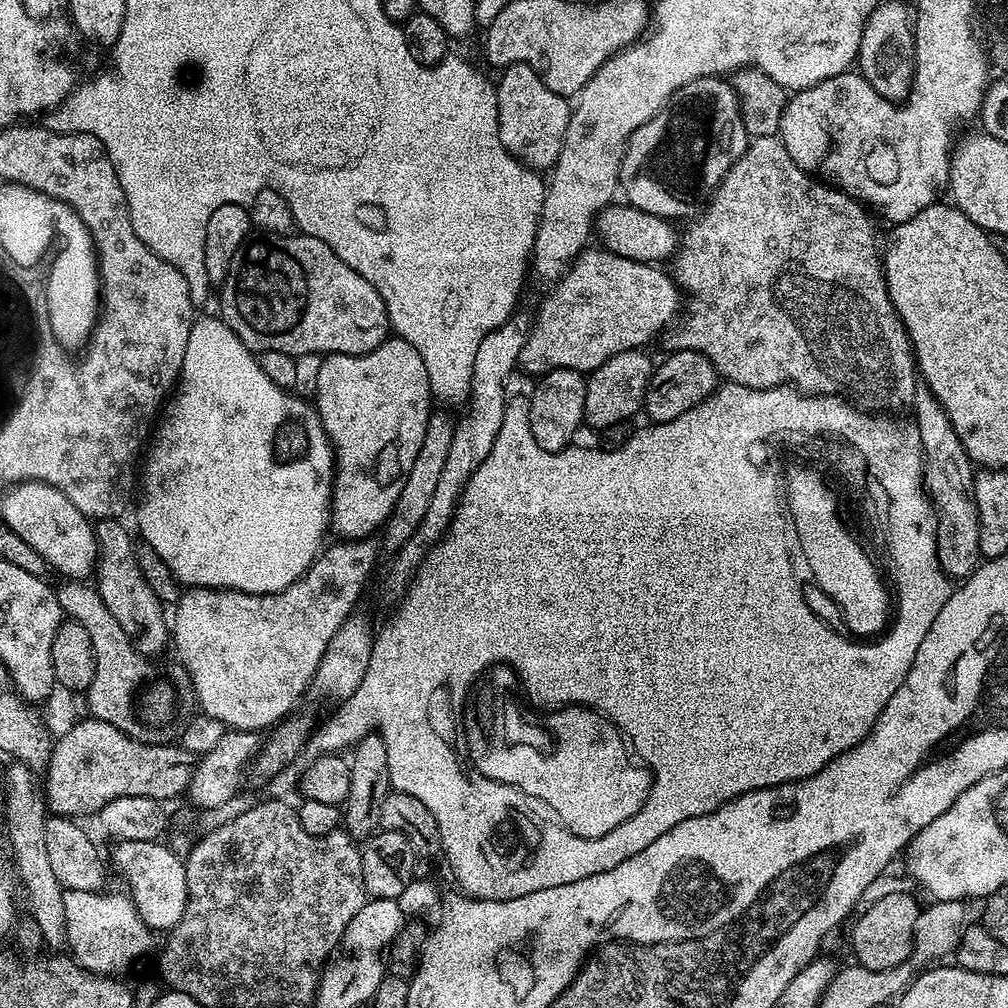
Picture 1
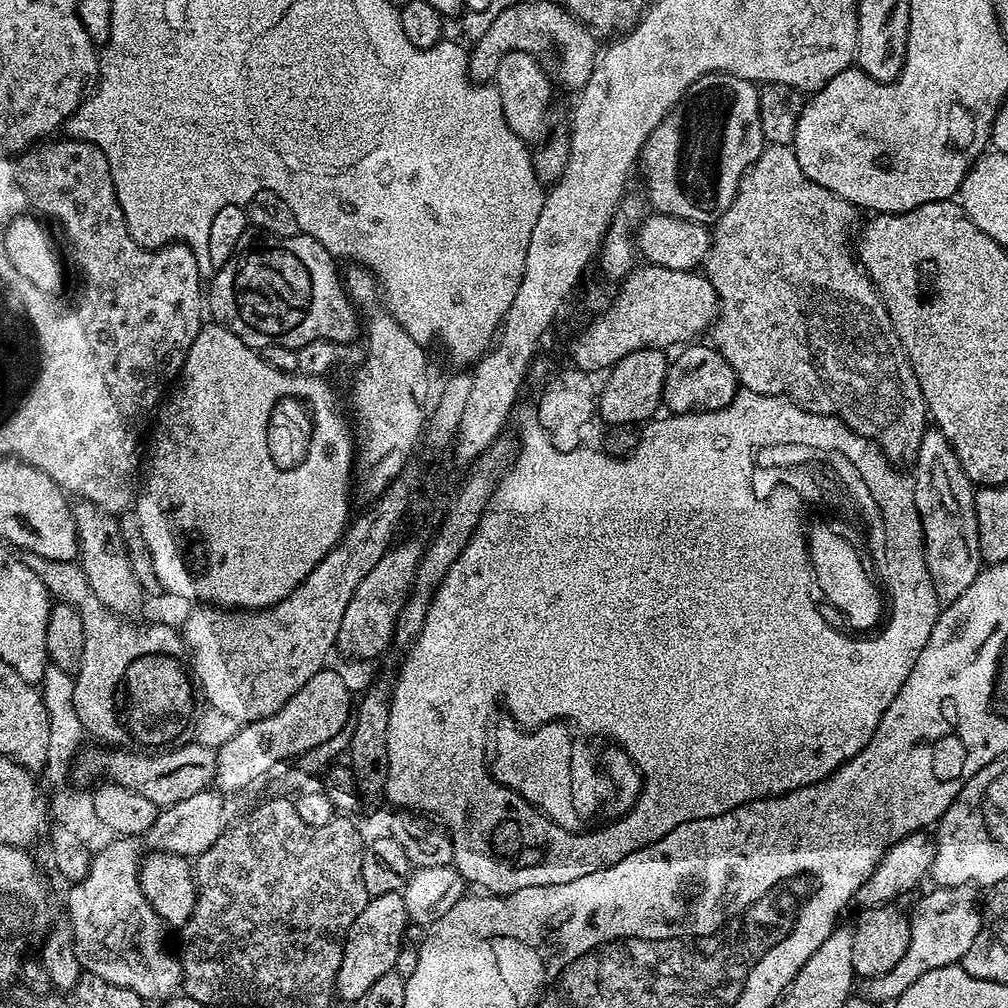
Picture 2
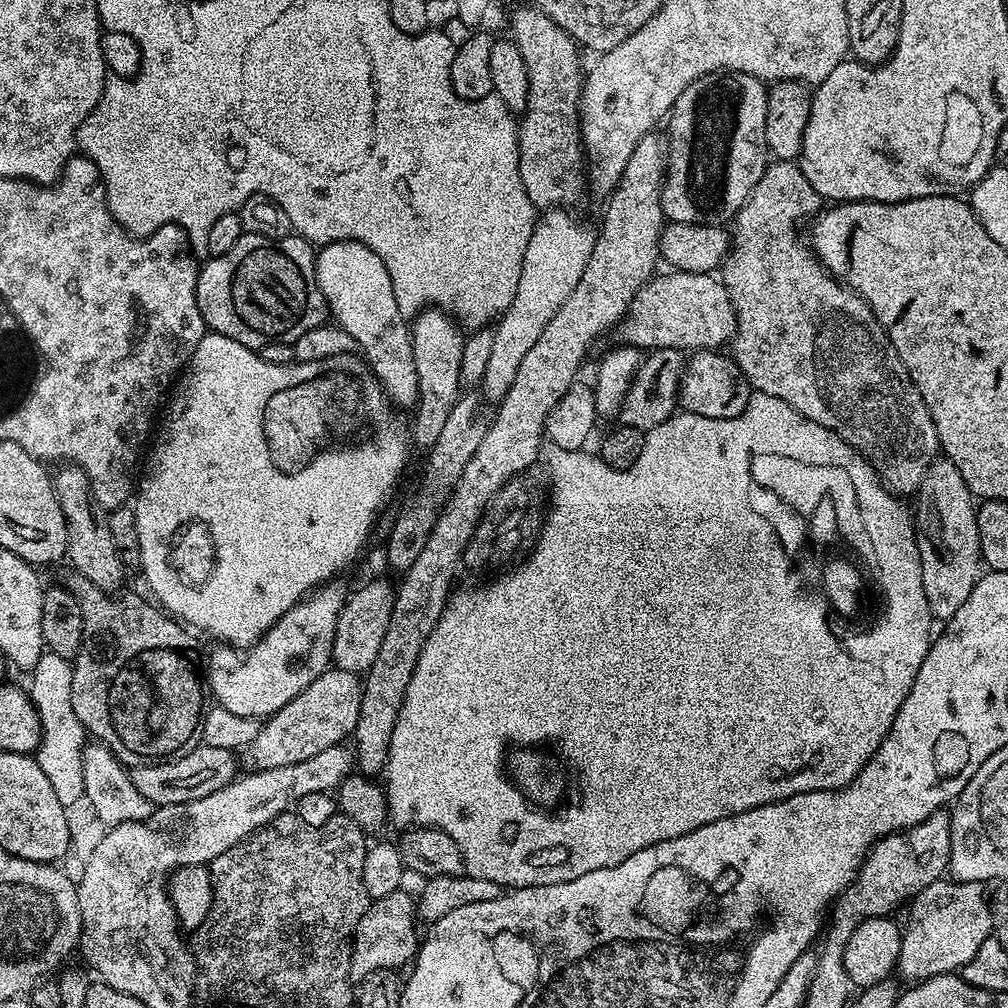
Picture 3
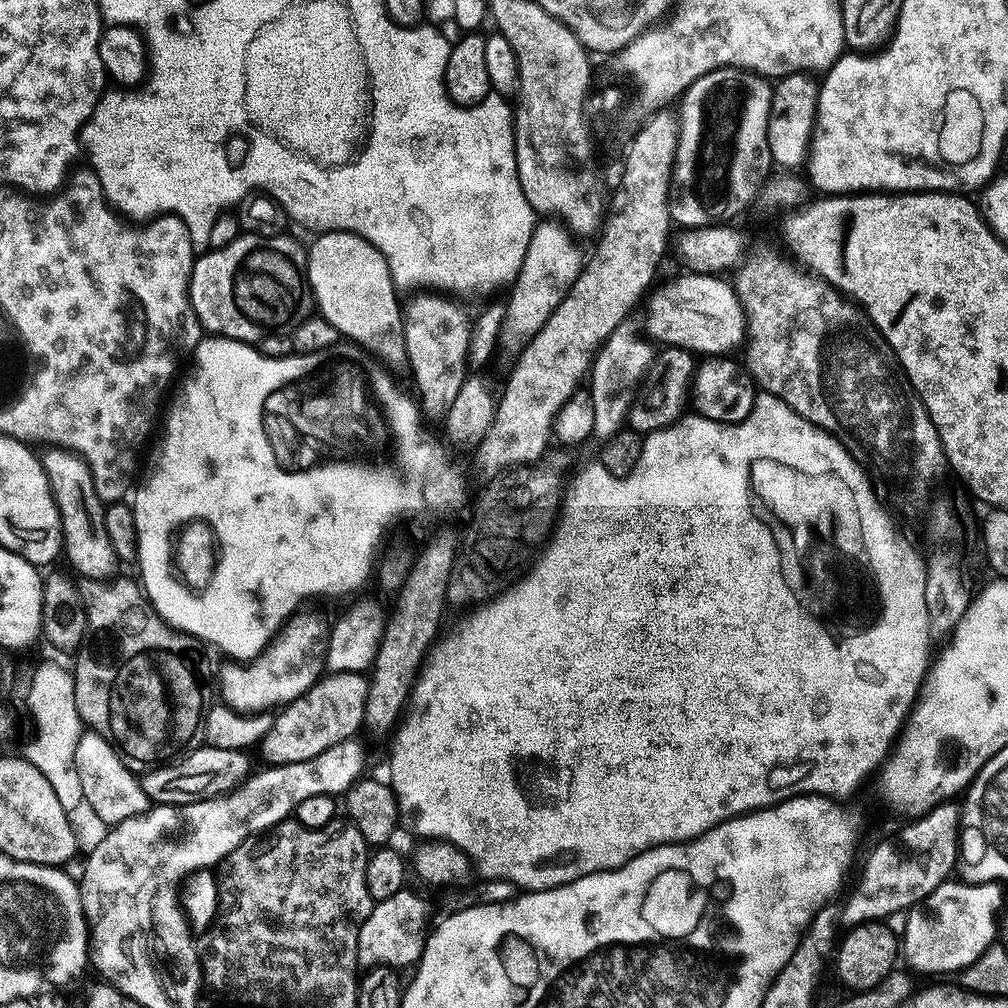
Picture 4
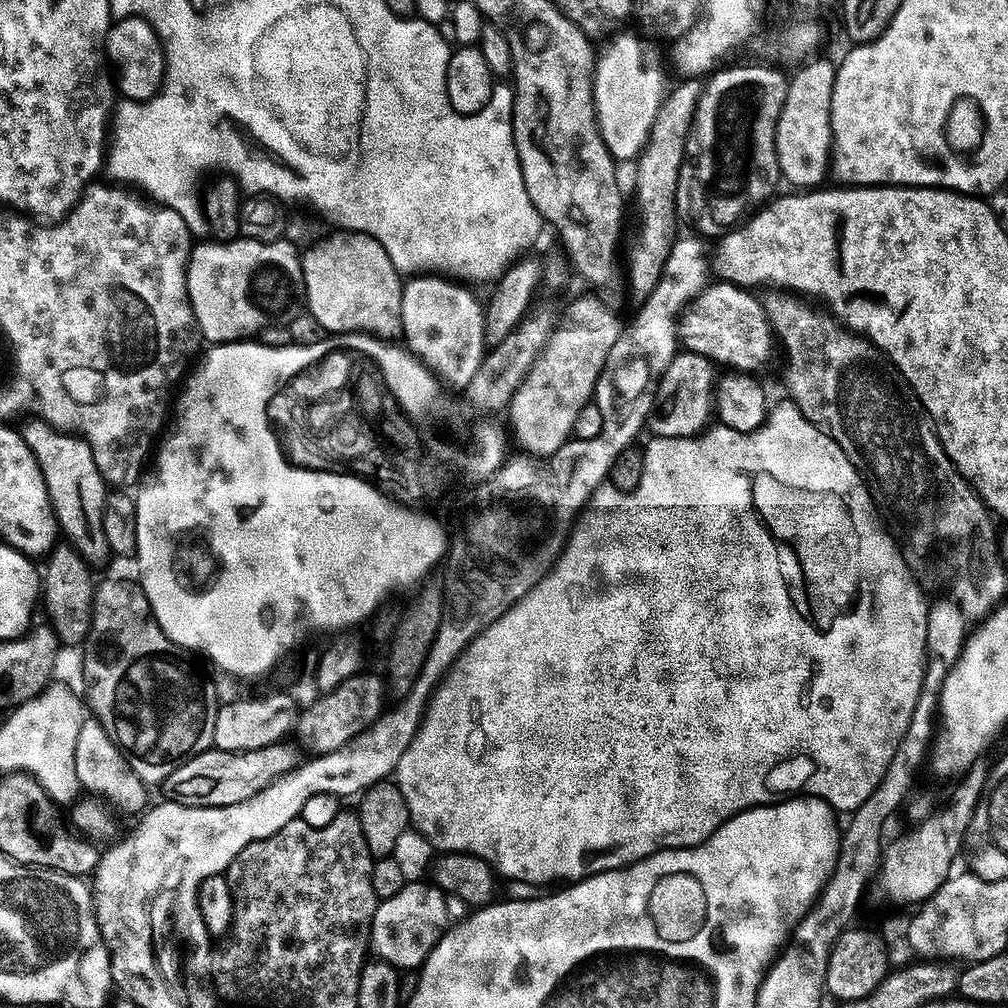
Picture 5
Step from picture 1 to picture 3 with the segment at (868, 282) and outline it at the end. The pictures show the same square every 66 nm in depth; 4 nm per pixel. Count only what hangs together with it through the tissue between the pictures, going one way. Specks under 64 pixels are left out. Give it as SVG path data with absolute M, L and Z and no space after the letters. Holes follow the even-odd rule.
M773 159L762 174L760 181L754 186L754 190L748 196L748 200L741 206L739 212L736 213L734 223L731 225L733 228L730 228L728 255L725 256L722 265L722 273L724 272L722 283L724 289L728 291L732 308L736 311L736 331L733 332L730 341L730 355L755 391L762 394L770 394L774 398L782 398L782 402L786 402L794 410L798 410L798 414L810 418L810 422L818 422L818 426L838 434L859 456L864 457L865 461L870 465L871 471L879 477L889 492L893 494L901 494L900 492L915 493L920 487L926 470L932 464L938 452L936 427L930 418L926 402L922 402L922 394L918 394L918 390L914 386L914 382L910 378L910 374L906 370L898 350L892 345L887 334L885 334L884 327L876 321L876 315L872 312L871 306L853 288L845 286L835 276L831 275L828 269L810 251L809 245L805 241L804 245L796 237L796 223L803 216L808 216L807 218L815 217L821 211L821 208L822 198L816 193L814 186L810 186L806 174L802 174L799 163L790 160Z

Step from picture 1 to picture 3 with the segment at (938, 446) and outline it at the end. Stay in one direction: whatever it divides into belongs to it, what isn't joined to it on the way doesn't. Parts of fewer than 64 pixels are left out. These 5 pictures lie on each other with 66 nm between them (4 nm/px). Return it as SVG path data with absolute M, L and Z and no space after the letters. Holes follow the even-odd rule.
M946 458L933 459L920 483L919 496L914 535L921 556L922 586L926 590L926 602L933 621L946 622L951 616L958 614L958 606L962 606L962 602L970 598L970 590L974 590L982 575L980 539L976 521L977 505L974 503L971 490L966 486L964 475L958 470L958 466L954 466L954 462Z

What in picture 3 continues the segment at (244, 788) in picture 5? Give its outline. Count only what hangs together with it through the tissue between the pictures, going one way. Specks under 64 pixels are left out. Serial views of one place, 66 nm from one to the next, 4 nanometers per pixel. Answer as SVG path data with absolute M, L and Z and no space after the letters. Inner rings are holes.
M197 746L179 756L177 760L165 760L158 764L133 768L130 775L134 786L138 786L138 794L142 794L142 798L146 798L154 806L189 804L222 790L237 779L236 760L232 756L235 755L230 748Z

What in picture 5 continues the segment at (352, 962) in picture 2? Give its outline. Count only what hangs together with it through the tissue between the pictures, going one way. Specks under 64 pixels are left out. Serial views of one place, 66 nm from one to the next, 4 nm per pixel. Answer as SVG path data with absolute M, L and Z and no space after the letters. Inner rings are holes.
M405 883L404 888L394 894L394 898L386 898L377 903L372 919L371 951L398 970L419 969L444 933L449 931L447 902L446 893L436 887L435 883Z

